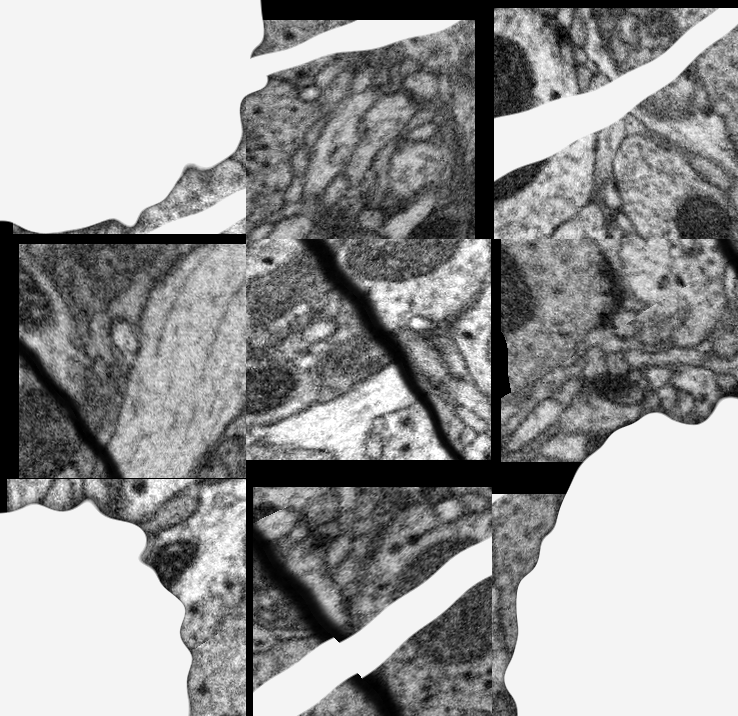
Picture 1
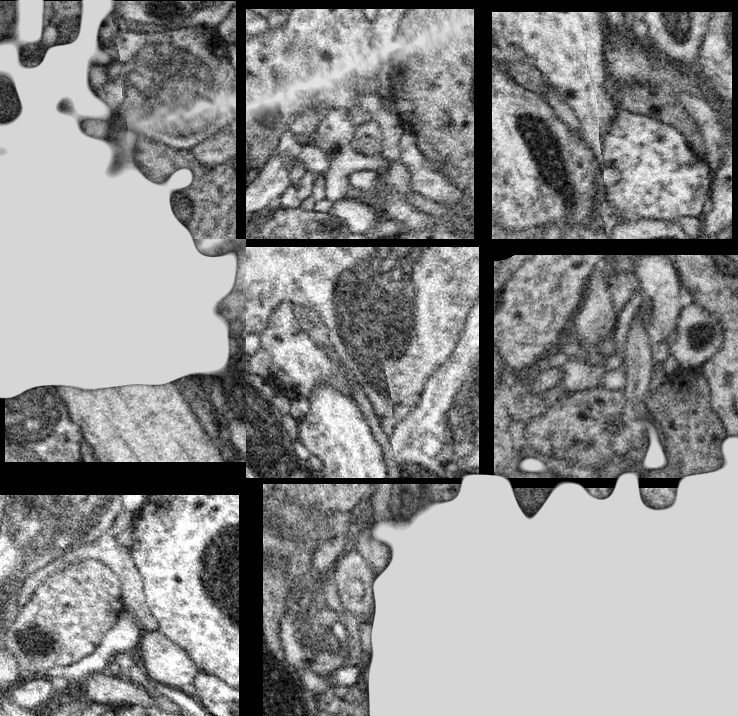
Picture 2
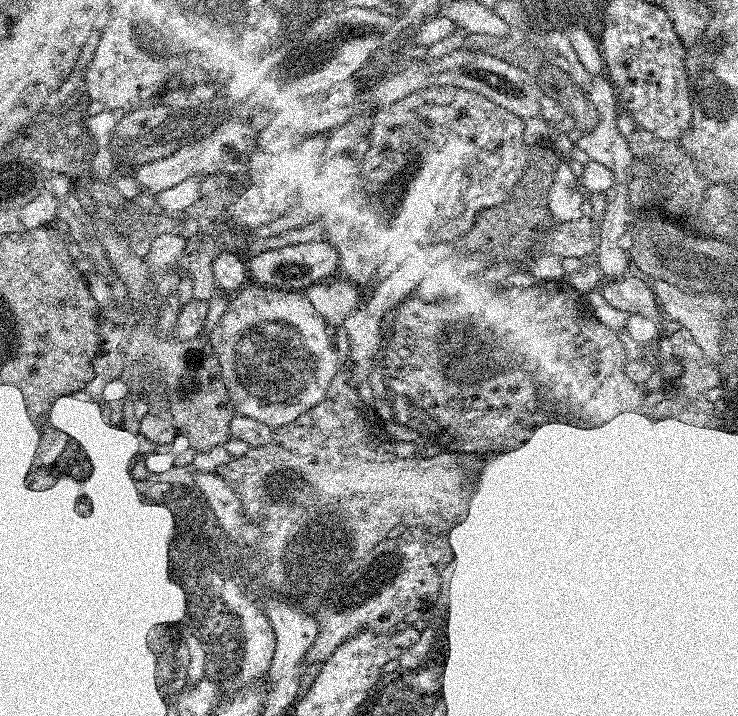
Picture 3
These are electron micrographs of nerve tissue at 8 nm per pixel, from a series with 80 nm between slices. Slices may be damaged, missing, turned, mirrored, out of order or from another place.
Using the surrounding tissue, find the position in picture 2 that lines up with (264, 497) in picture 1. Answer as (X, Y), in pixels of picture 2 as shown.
(675, 234)

